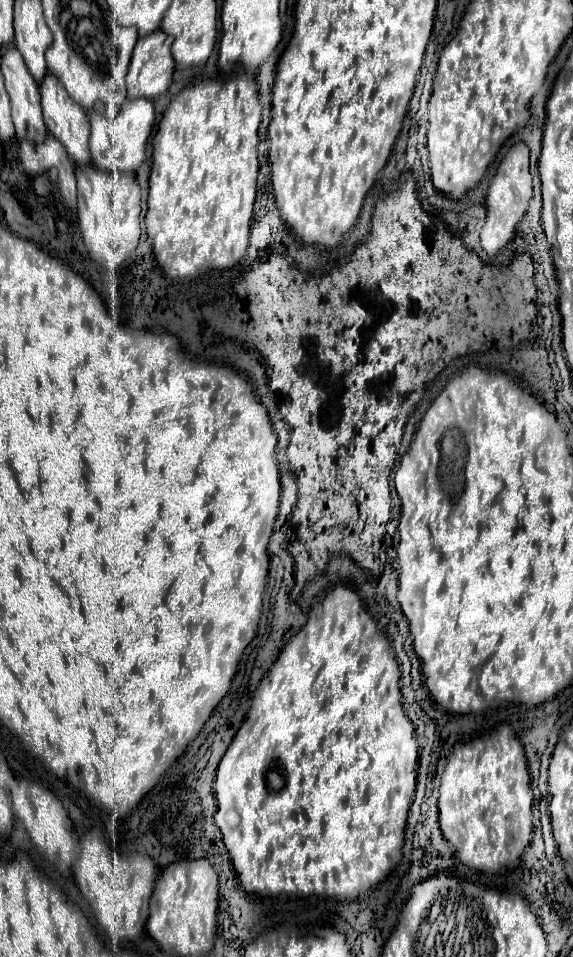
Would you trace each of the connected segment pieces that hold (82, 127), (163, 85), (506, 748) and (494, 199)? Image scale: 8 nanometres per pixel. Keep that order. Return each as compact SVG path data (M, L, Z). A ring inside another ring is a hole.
M46 74L44 82L40 84L42 92L42 110L44 110L44 122L48 126L48 132L64 146L68 156L76 166L86 166L90 164L90 148L88 148L88 138L90 138L90 124L88 124L88 114L86 110L76 104L70 94L64 90L64 86L52 76Z
M162 30L152 32L150 36L138 40L126 76L130 100L132 98L154 100L168 92L175 70L175 61L170 52L172 40L174 38L170 38L170 34Z
M502 724L490 736L482 736L468 744L458 742L454 746L442 774L438 810L438 822L444 840L472 870L496 874L500 868L510 868L520 862L526 846L532 840L532 788L524 748L508 724Z
M514 144L502 164L498 166L496 176L490 182L488 196L486 196L486 224L480 232L480 244L488 256L496 256L514 236L516 236L516 226L522 220L534 192L532 192L532 176L528 172L528 160L530 160L530 150L526 144Z

